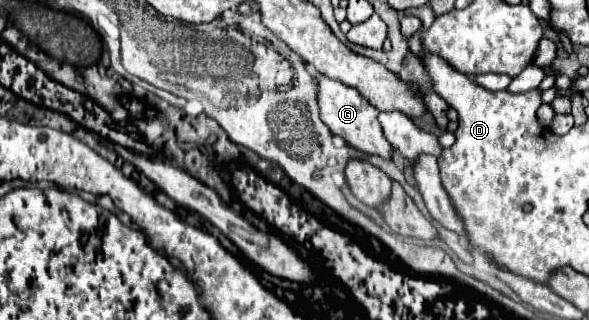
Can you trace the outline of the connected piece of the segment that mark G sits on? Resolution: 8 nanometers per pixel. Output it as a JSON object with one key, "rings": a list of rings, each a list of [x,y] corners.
{"rings":[[[327,76],[317,78],[317,90],[319,90],[319,108],[321,108],[321,120],[329,126],[329,130],[335,136],[341,136],[349,146],[353,146],[359,152],[365,154],[375,154],[381,156],[385,160],[391,160],[391,152],[393,148],[389,146],[387,138],[383,136],[381,124],[377,120],[379,110],[375,106],[371,106],[357,90],[343,86],[337,80],[331,80]]]}

